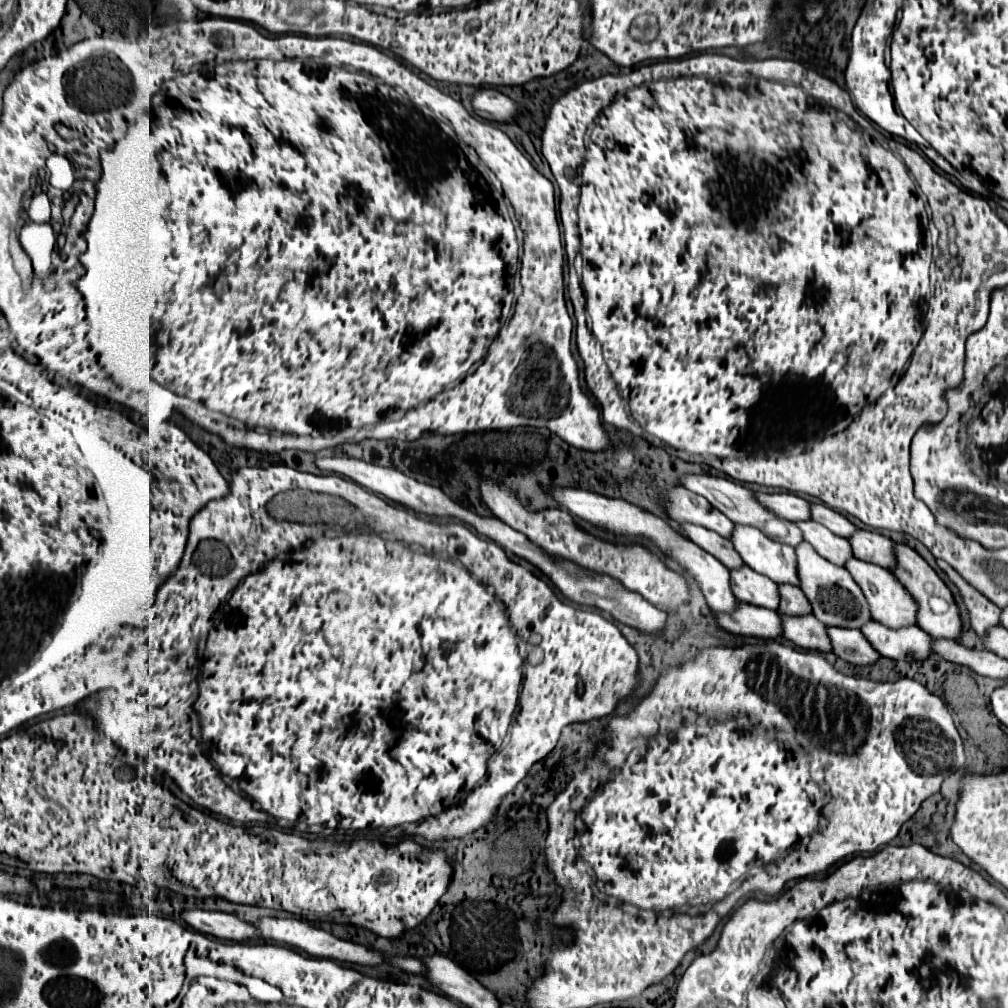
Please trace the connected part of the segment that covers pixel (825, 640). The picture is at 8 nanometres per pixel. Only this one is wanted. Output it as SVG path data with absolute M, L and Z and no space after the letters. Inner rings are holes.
M782 616L784 636L804 650L832 652L832 640L826 626L816 616Z

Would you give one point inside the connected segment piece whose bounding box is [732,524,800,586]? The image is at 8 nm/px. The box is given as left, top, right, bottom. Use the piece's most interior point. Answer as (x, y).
(777, 561)

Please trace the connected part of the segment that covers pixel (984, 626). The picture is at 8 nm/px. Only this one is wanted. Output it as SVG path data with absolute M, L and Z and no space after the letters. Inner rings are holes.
M938 560L938 566L958 586L958 590L964 598L964 604L970 610L970 624L980 638L984 638L992 626L1000 626L1000 610L1002 608L998 608L988 598L984 598L984 594L980 594L974 586L968 586L968 582L964 582L964 578L960 578L960 574L948 562Z

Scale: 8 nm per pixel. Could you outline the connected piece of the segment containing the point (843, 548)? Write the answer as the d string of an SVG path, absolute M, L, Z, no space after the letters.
M808 520L808 522L798 522L798 528L804 532L806 542L810 542L814 546L814 550L820 556L824 556L826 560L832 560L834 564L844 566L844 562L848 562L848 558L854 558L852 546L848 546L848 540L832 534L822 524Z

